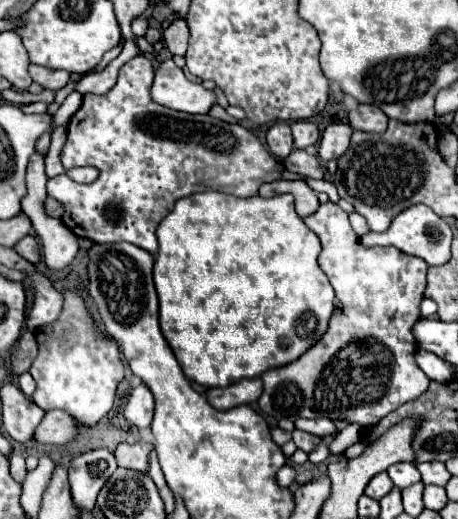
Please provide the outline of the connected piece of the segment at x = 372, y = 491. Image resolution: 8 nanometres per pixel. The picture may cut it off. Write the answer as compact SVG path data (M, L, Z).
M383 472L383 474L377 474L365 488L365 494L373 500L381 500L385 494L389 494L393 490L393 482L391 478Z

